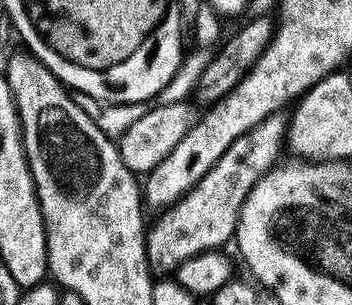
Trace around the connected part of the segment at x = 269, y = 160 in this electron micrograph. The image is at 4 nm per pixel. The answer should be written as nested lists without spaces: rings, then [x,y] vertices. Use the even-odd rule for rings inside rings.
[[[286,113],[271,114],[249,132],[237,136],[237,140],[233,140],[233,144],[229,144],[229,148],[223,153],[221,160],[217,160],[217,164],[213,164],[213,168],[209,168],[209,172],[205,172],[205,176],[201,176],[199,183],[186,196],[162,211],[156,217],[159,219],[152,226],[150,223],[147,230],[147,262],[151,265],[152,271],[159,273],[160,270],[160,275],[170,275],[178,270],[181,264],[185,264],[185,260],[203,254],[207,250],[219,250],[226,242],[230,243],[234,239],[235,229],[239,223],[239,213],[253,184],[257,184],[257,180],[280,161],[279,153],[284,153],[288,121]]]

